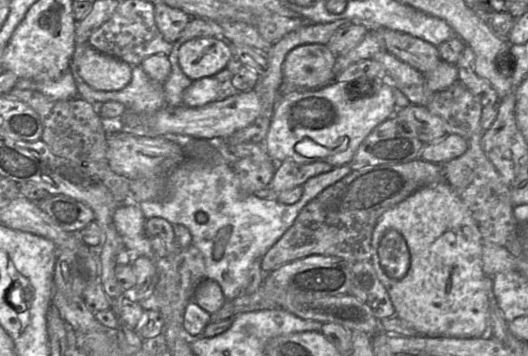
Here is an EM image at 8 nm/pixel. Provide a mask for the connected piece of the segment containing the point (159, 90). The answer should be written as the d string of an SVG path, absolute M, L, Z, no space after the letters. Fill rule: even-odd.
M88 43L76 44L70 62L70 71L73 75L77 88L78 97L95 105L100 106L109 101L120 102L125 106L125 112L120 117L102 121L103 127L108 134L126 131L138 136L157 136L146 125L146 117L156 112L166 105L164 86L148 77L140 65L132 66L132 77L130 82L122 89L117 91L99 91L86 84L78 74L78 65L84 52L89 48Z

